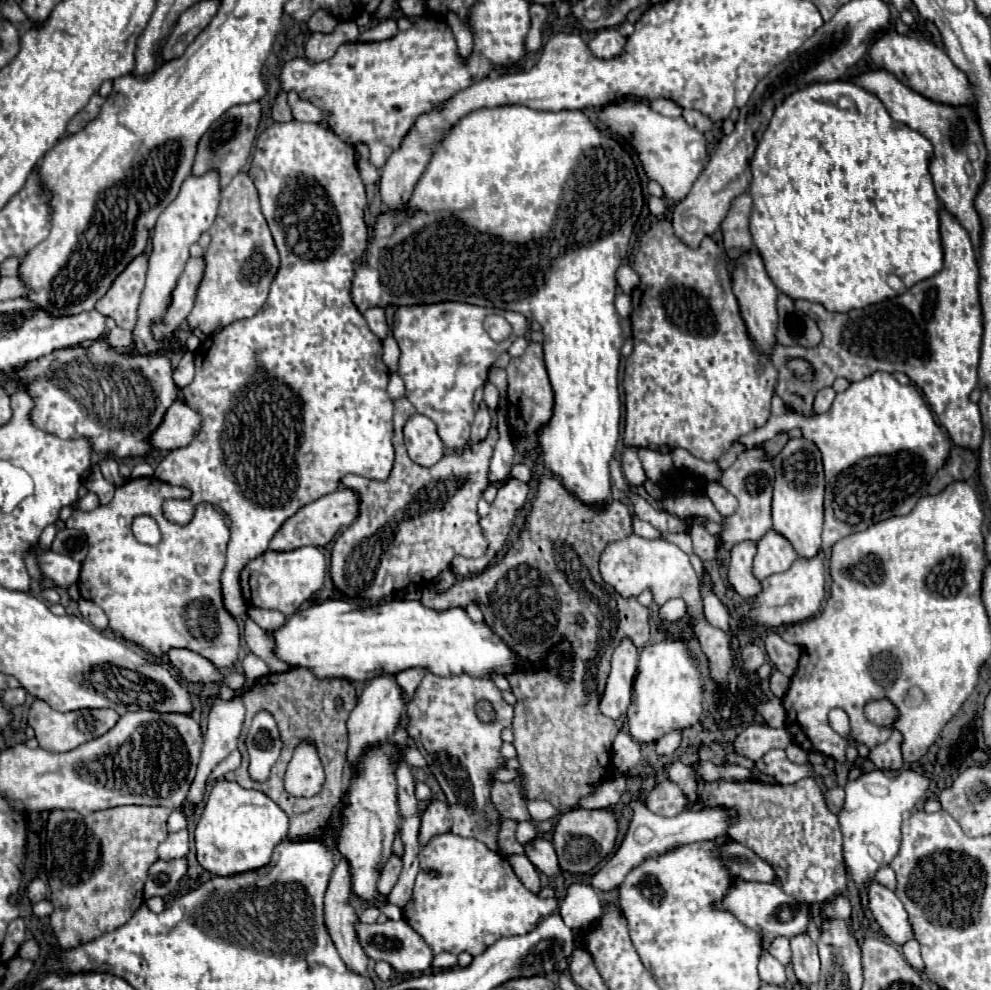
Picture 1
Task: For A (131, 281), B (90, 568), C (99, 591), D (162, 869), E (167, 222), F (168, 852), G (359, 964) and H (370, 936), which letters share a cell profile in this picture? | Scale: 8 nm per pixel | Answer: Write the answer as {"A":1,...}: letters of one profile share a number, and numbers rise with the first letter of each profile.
{"A":1,"B":2,"C":2,"D":3,"E":4,"F":5,"G":6,"H":7}

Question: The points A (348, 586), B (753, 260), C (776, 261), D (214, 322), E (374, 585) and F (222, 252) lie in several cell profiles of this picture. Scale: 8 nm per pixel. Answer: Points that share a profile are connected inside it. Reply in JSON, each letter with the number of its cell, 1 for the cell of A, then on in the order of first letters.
{"A":1,"B":2,"C":3,"D":4,"E":1,"F":4}

